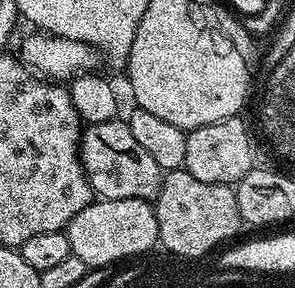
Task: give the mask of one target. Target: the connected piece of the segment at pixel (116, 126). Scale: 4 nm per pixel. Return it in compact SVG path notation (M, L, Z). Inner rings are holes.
M116 120L90 124L82 131L79 139L79 160L91 185L92 195L100 199L133 200L146 198L153 200L159 195L163 183L163 169L137 144L133 132L129 132L126 121Z

